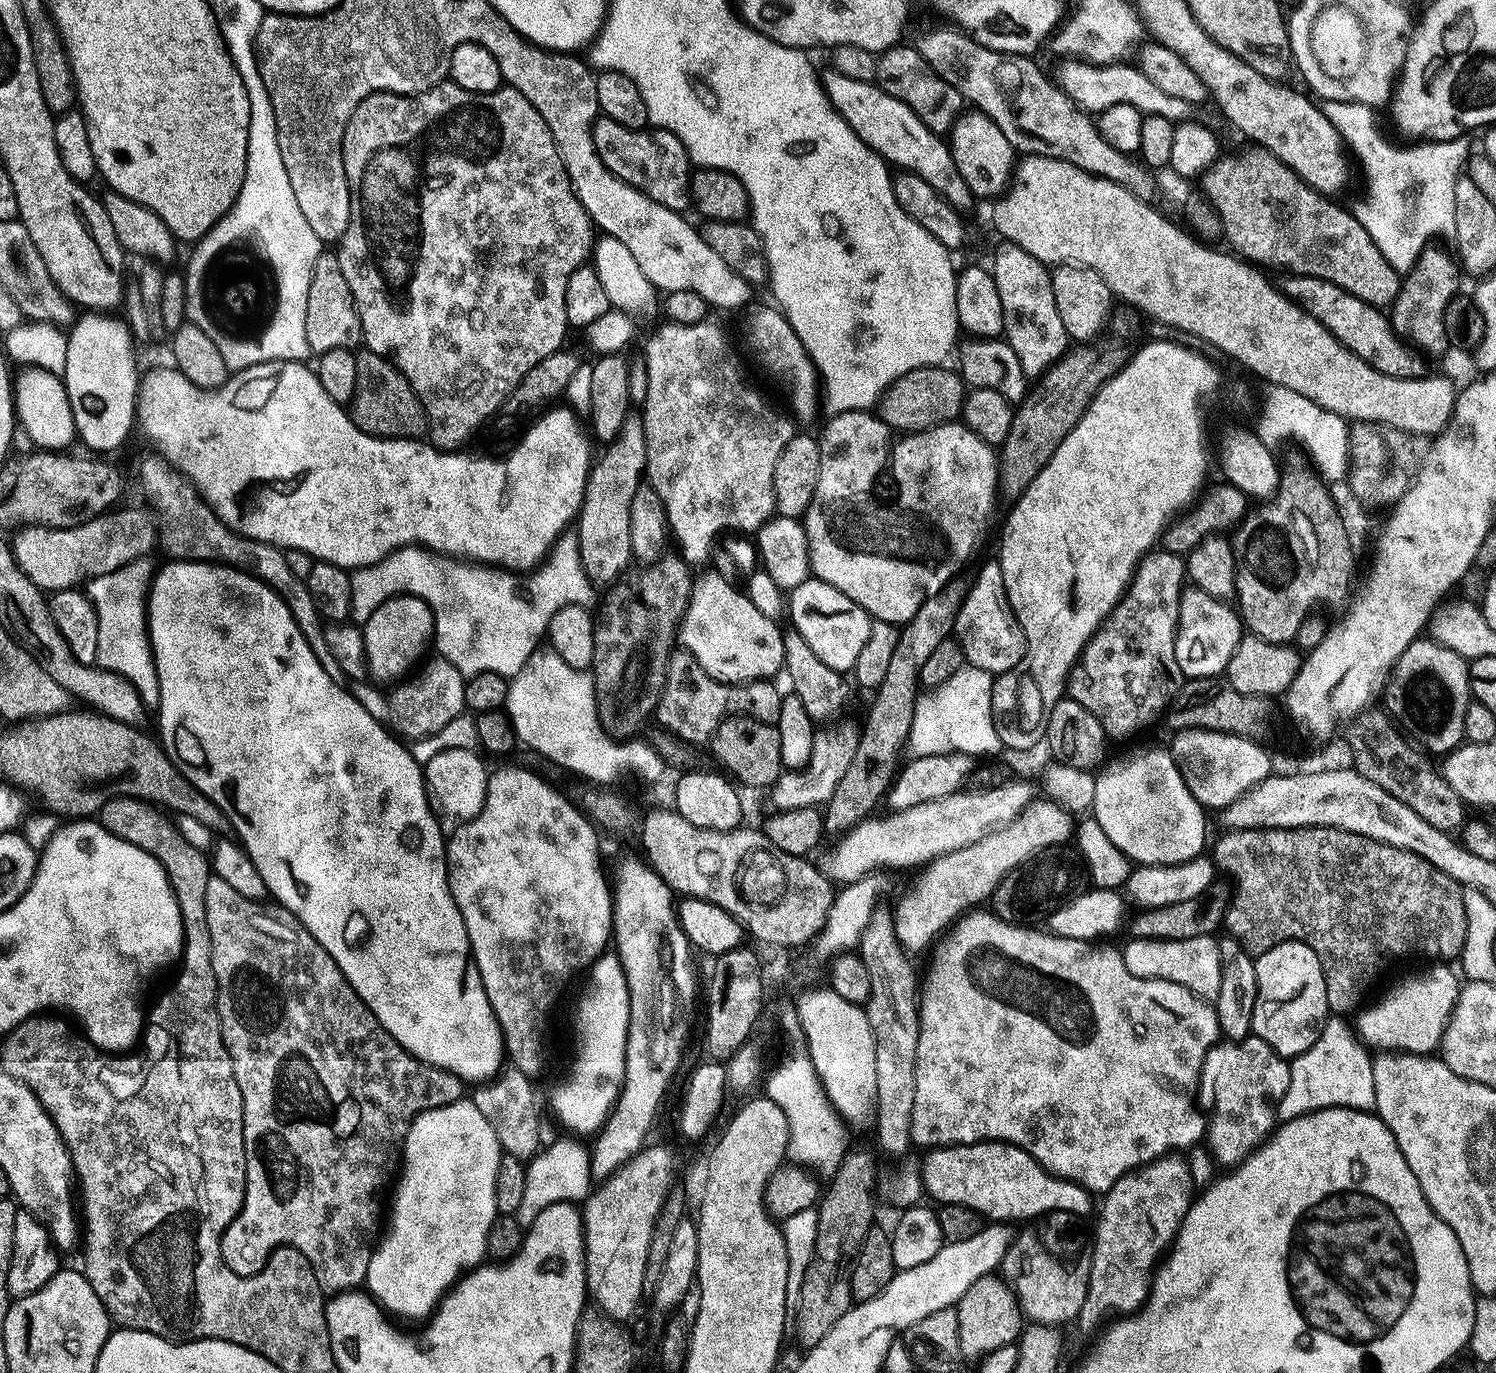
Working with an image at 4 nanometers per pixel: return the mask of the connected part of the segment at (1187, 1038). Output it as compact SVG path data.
M982 910L969 911L967 915L959 921L959 924L951 929L950 935L947 937L947 940L949 939L949 945L942 945L943 943L941 943L939 947L935 949L935 952L937 952L936 957L932 960L932 970L928 976L928 989L925 987L922 992L922 1015L920 1017L921 1038L918 1042L916 1066L917 1093L914 1096L912 1124L913 1145L915 1145L917 1149L920 1147L924 1148L923 1150L931 1150L933 1148L958 1148L974 1144L1012 1144L1016 1148L1021 1148L1031 1154L1051 1176L1058 1176L1061 1180L1069 1180L1071 1184L1076 1184L1079 1188L1085 1188L1086 1191L1093 1194L1106 1194L1123 1176L1130 1176L1133 1172L1138 1172L1141 1168L1146 1168L1148 1165L1153 1164L1155 1160L1163 1160L1166 1156L1187 1153L1187 1148L1194 1147L1199 1140L1201 1143L1201 1141L1205 1139L1208 1131L1208 1120L1206 1119L1205 1113L1194 1103L1194 1097L1198 1092L1200 1072L1204 1068L1206 1058L1212 1053L1212 1049L1221 1043L1222 1040L1220 1023L1216 1017L1215 1007L1213 1007L1209 1001L1200 999L1199 996L1196 996L1190 990L1186 990L1174 982L1166 982L1165 980L1143 980L1137 976L1132 976L1130 970L1126 970L1124 954L1119 947L1117 949L1103 948L1104 944L1100 942L1088 943L1086 941L1071 941L1070 938L1053 936L1044 930L1042 930L1042 932L1030 932L1028 928L1008 924L991 911L980 911Z

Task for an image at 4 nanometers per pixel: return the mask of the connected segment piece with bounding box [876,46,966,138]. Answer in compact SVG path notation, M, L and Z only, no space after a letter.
M897 46L883 53L876 63L876 80L886 94L898 98L898 102L906 102L922 122L935 136L944 138L951 133L956 121L964 115L966 102L954 86L950 86L922 58L922 54L914 46Z

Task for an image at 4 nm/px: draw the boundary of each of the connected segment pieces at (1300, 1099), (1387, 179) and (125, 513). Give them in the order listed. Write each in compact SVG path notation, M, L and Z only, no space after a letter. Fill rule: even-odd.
M1340 1018L1329 1019L1318 1042L1314 1042L1306 1054L1291 1061L1290 1090L1286 1090L1286 1098L1282 1098L1278 1113L1281 1121L1297 1120L1322 1108L1349 1108L1355 1112L1375 1113L1373 1053L1362 1043L1353 1025L1344 1023L1348 1022Z
M1323 103L1323 110L1330 124L1338 130L1343 138L1345 147L1362 162L1366 178L1366 200L1352 206L1352 213L1356 216L1366 232L1374 239L1383 257L1390 263L1392 269L1401 276L1406 276L1413 269L1426 247L1433 241L1432 238L1440 236L1455 237L1456 230L1456 196L1455 188L1458 179L1462 176L1463 168L1467 165L1472 149L1472 138L1460 136L1449 143L1422 142L1412 144L1410 148L1396 146L1384 138L1379 126L1377 111L1362 103Z
M147 507L112 510L94 520L85 522L77 528L52 529L44 527L21 527L15 533L16 541L11 541L11 550L18 566L45 594L70 592L87 585L89 581L114 574L123 567L130 566L135 560L151 557L158 548L158 521Z

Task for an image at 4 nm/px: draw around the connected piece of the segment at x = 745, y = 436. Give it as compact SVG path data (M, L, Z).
M714 320L694 326L665 323L665 328L649 338L648 353L642 356L649 374L649 397L642 403L648 451L646 480L652 483L651 491L662 498L671 539L689 566L706 563L712 556L712 543L723 532L758 534L774 519L774 470L778 470L778 458L798 435L797 421L787 411L775 408L748 381L727 330Z

